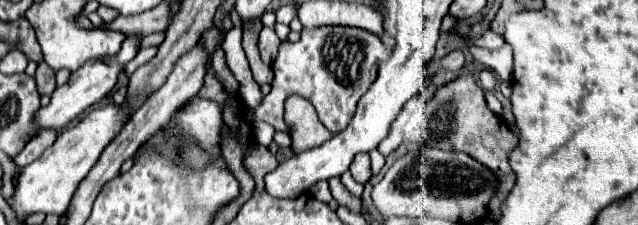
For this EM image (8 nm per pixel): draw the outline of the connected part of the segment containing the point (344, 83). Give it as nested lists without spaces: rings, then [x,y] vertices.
[[[321,26],[311,30],[303,28],[297,42],[283,42],[279,46],[279,54],[271,64],[275,72],[273,88],[255,110],[255,121],[273,124],[277,130],[289,133],[289,128],[283,122],[283,102],[287,96],[299,94],[315,106],[319,120],[327,130],[345,130],[353,118],[353,112],[357,110],[357,100],[377,78],[381,60],[383,42],[371,32],[345,26]]]

